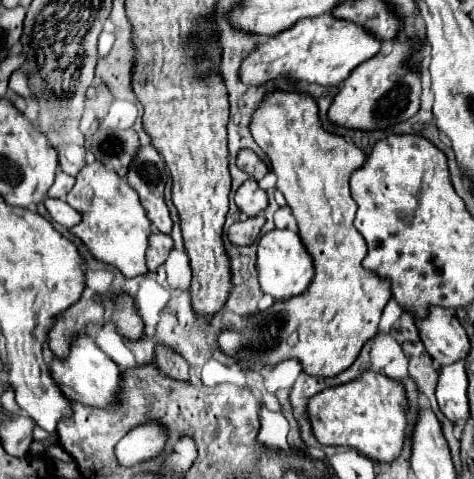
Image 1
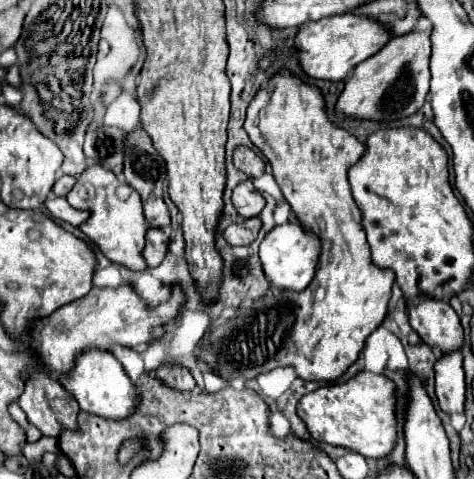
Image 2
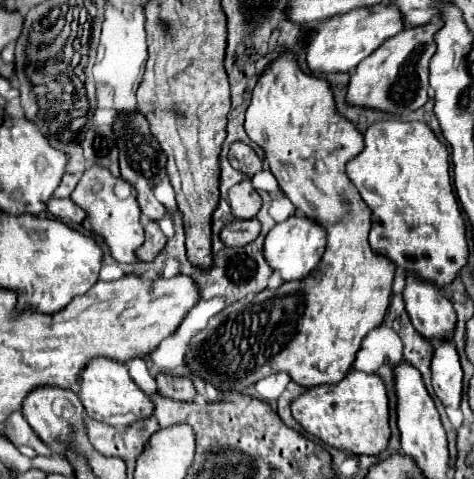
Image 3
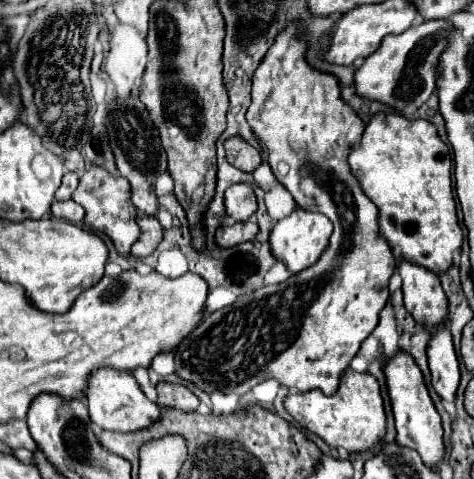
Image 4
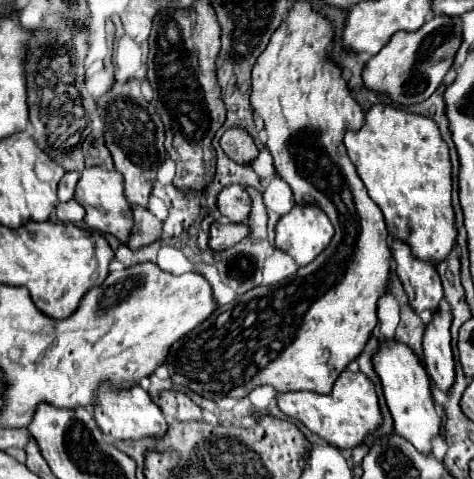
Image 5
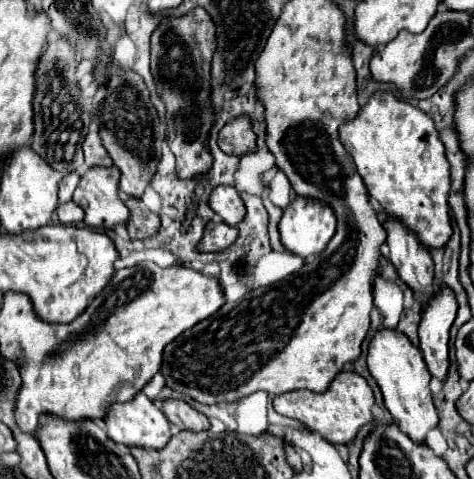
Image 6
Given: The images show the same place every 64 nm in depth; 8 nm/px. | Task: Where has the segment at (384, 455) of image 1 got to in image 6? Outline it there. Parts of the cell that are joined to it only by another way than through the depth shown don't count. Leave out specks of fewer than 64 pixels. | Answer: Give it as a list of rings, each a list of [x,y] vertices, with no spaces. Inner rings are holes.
[[[340,372],[330,382],[326,392],[322,392],[322,394],[316,394],[316,392],[310,392],[310,390],[286,392],[286,394],[276,396],[272,406],[278,414],[302,422],[308,430],[320,434],[330,444],[348,444],[348,442],[354,440],[356,432],[364,424],[372,422],[370,408],[374,406],[374,394],[372,394],[372,388],[368,386],[368,382],[360,374]]]

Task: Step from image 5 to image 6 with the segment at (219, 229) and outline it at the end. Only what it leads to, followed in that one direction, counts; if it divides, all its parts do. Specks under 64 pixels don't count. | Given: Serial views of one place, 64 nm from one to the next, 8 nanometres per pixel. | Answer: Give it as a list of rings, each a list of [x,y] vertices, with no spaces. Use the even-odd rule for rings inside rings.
[[[214,218],[204,228],[204,236],[198,242],[196,250],[198,252],[218,252],[222,248],[228,248],[236,240],[236,236],[238,236],[236,228],[232,228],[232,226],[224,224],[222,220]]]

